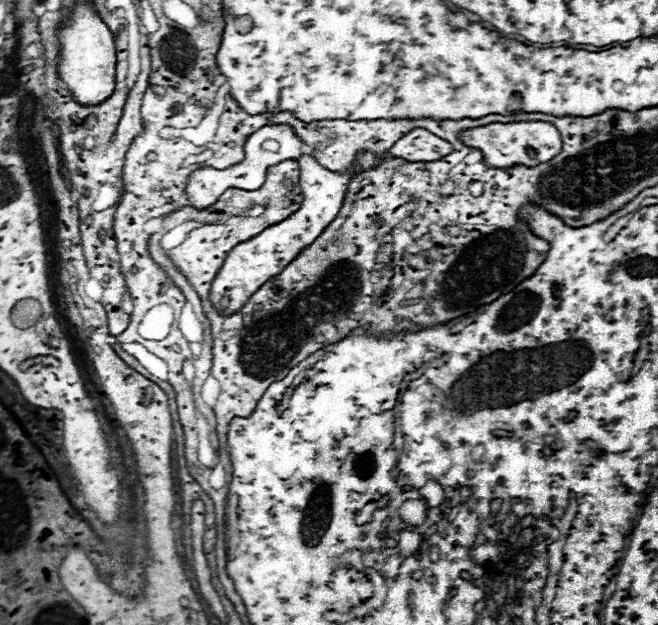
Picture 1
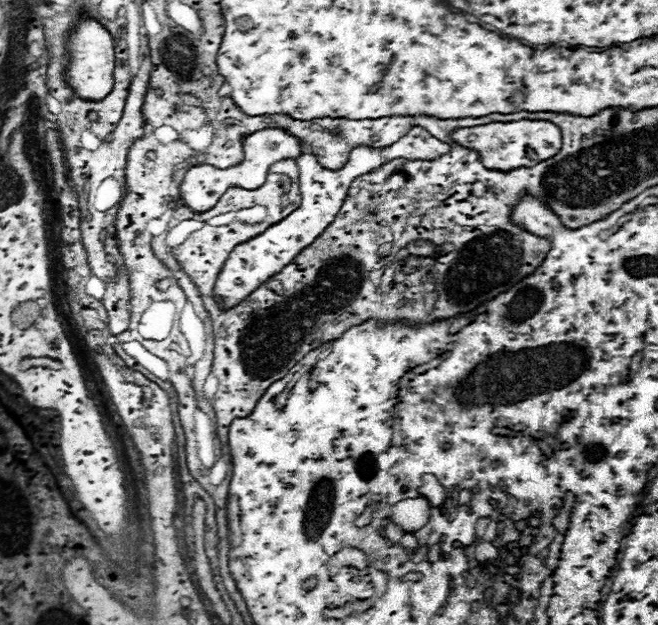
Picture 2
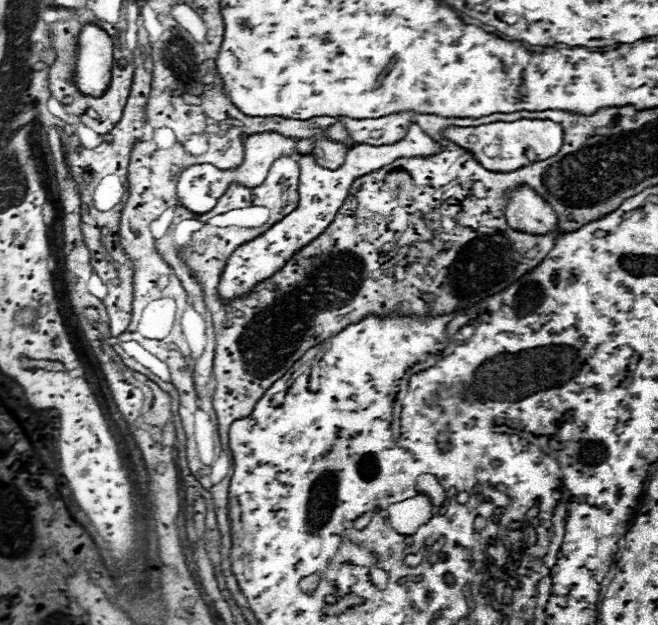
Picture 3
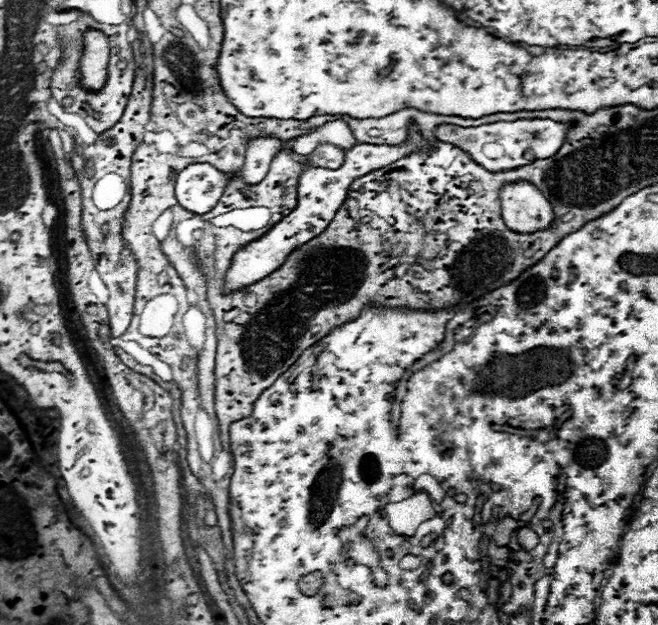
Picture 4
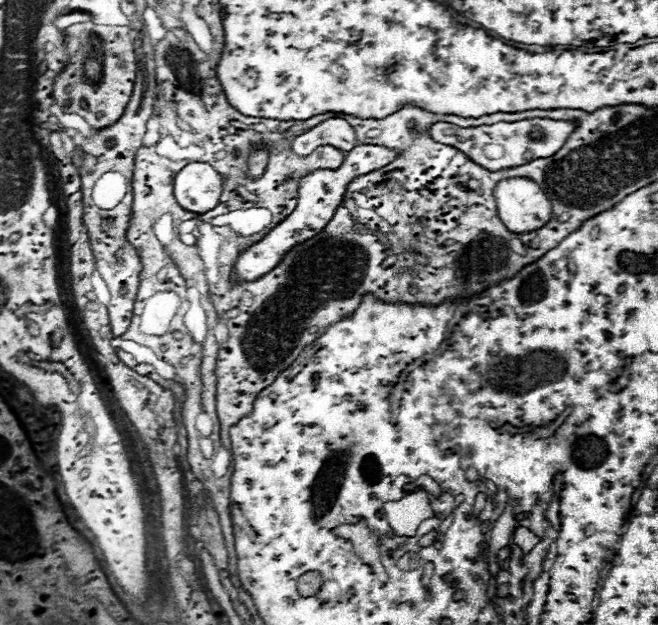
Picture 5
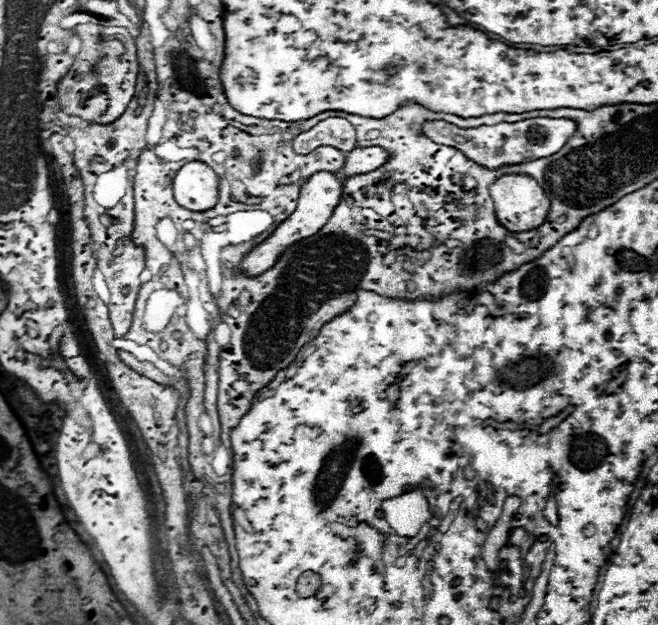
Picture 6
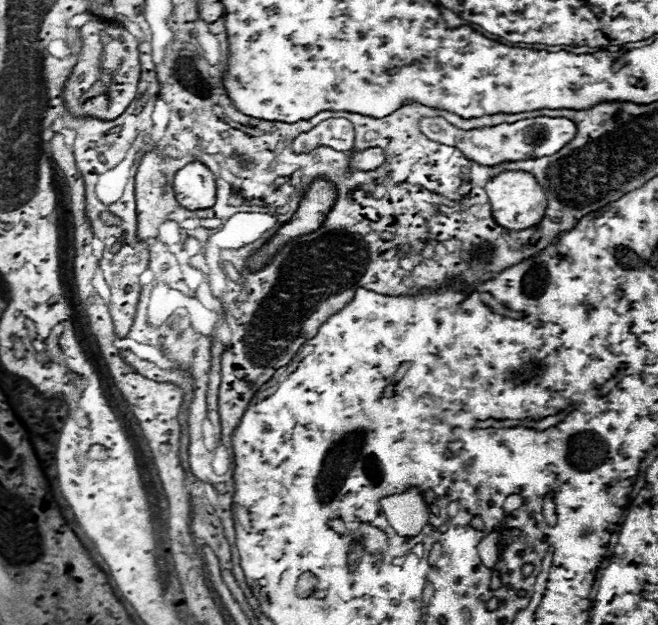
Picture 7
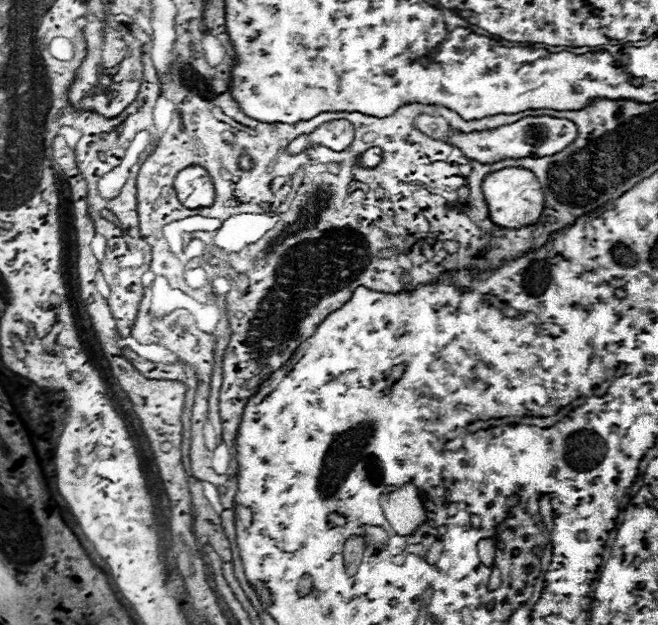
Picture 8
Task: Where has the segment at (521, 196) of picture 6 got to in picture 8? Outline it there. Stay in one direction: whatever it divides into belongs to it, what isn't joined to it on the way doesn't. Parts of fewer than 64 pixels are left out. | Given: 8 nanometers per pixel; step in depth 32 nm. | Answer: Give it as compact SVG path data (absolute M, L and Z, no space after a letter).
M502 168L498 172L490 172L482 182L482 194L488 206L490 220L504 228L520 228L532 224L540 218L540 212L544 208L542 188L536 176L526 168Z

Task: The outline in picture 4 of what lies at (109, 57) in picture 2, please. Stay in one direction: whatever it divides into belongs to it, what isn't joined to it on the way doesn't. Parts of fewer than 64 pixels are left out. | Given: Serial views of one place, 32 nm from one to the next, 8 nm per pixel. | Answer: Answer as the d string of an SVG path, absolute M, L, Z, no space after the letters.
M98 30L84 34L84 56L82 56L82 84L92 90L100 90L106 82L108 66L108 38Z

